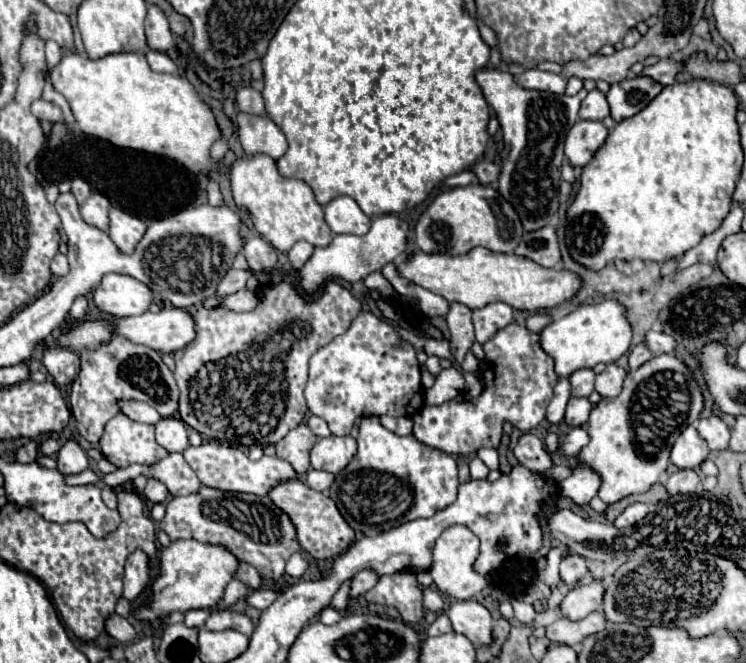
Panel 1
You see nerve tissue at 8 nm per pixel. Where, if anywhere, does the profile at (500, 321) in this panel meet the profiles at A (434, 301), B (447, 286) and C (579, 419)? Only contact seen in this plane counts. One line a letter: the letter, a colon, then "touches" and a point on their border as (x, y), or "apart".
A: apart
B: touches (496, 302)
C: apart

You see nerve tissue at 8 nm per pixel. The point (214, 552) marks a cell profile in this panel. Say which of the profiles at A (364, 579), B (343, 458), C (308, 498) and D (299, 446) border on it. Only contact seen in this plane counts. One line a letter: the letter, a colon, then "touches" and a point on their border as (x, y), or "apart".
A: apart
B: apart
C: apart
D: apart

